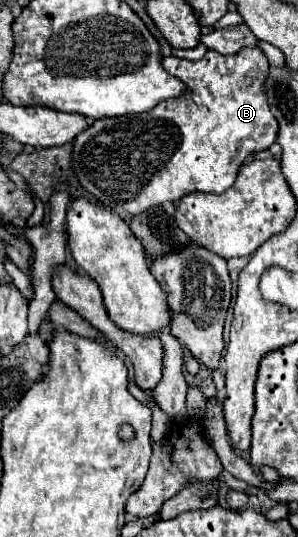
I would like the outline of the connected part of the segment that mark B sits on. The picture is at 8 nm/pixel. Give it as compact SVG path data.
M243 48L237 54L219 56L207 50L201 60L185 60L177 56L163 56L163 68L183 80L185 92L179 98L163 100L149 112L135 116L115 116L95 120L85 128L73 146L73 170L79 184L97 198L105 208L121 214L139 214L147 208L161 206L163 202L179 202L191 192L221 194L233 186L237 168L251 152L267 150L279 132L279 124L269 110L263 92L263 80L269 72L267 56L261 48Z

